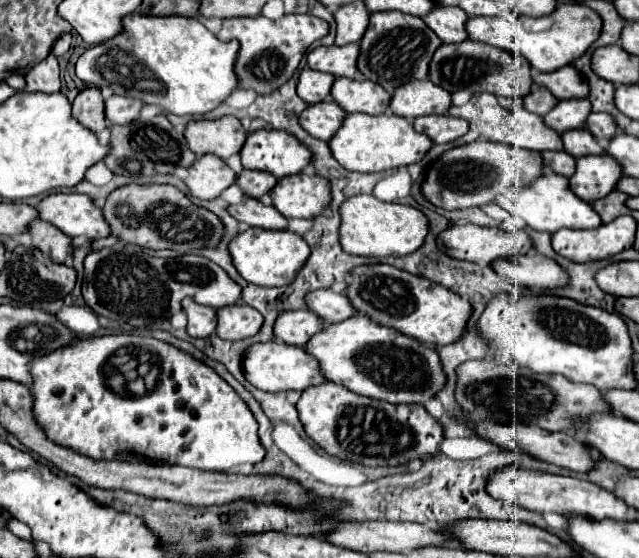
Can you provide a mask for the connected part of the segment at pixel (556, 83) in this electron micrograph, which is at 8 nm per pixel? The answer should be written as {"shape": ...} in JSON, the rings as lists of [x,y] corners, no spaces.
{"shape":[[[572,65],[556,69],[554,73],[534,73],[532,79],[550,89],[556,99],[582,99],[588,95],[586,79]]]}

